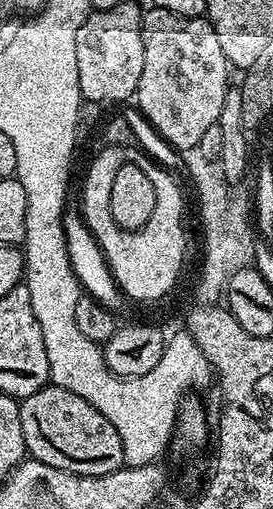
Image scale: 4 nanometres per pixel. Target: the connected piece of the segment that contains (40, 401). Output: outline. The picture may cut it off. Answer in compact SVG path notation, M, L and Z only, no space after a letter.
M54 384L34 391L34 395L19 402L22 419L22 439L27 456L50 467L78 475L110 475L125 468L122 435L82 395L66 391Z

